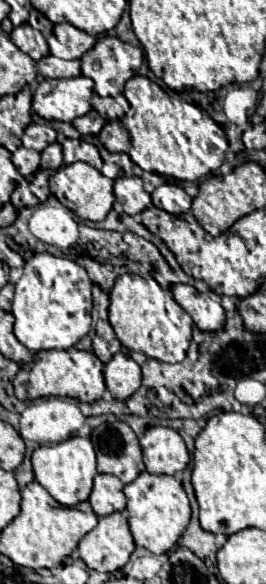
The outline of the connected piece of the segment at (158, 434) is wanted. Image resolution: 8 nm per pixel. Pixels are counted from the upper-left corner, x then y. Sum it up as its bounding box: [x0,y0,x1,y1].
[140,427,190,475]

